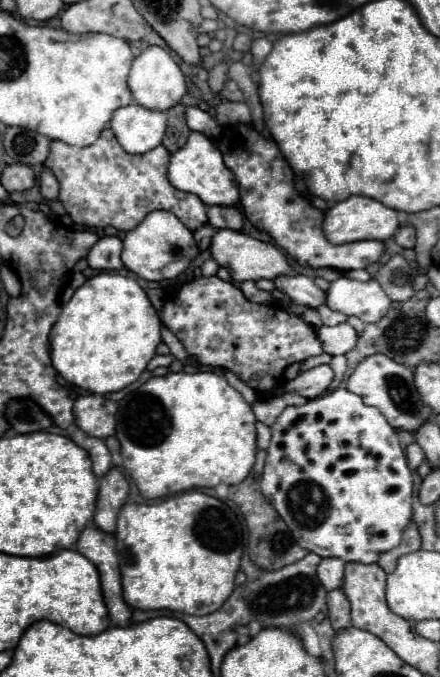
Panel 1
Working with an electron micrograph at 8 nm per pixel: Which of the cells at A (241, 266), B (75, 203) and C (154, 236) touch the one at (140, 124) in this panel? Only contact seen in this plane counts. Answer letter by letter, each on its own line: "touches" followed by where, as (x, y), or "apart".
A: apart
B: touches (128, 151)
C: apart

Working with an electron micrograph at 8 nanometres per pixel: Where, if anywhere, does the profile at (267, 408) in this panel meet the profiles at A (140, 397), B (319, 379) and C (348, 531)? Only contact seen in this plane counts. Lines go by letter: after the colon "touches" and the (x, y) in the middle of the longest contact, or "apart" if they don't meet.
A: touches (254, 413)
B: touches (296, 393)
C: touches (286, 407)

